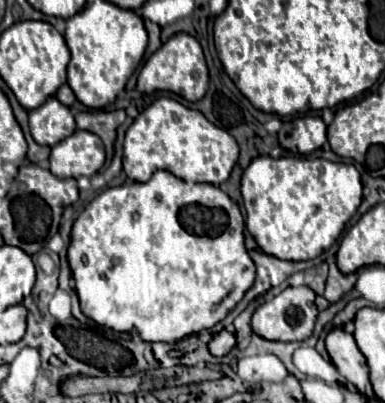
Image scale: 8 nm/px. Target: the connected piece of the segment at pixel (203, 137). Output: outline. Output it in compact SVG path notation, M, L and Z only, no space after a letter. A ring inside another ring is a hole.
M157 98L145 108L125 134L123 170L133 182L147 182L153 172L167 170L185 182L223 184L239 158L239 146L235 138L213 126L199 110L185 108L173 98Z

